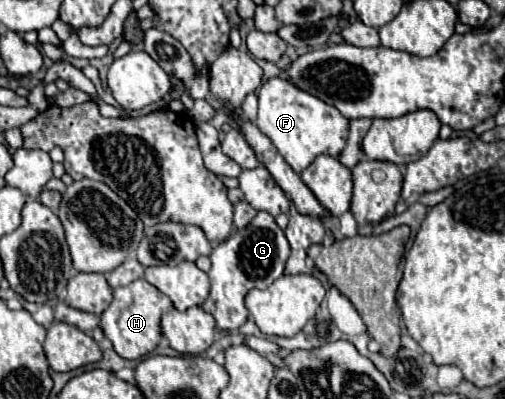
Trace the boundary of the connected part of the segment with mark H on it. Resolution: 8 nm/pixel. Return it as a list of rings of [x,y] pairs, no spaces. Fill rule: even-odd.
[[[144,278],[134,280],[130,286],[112,289],[112,304],[100,316],[100,328],[104,330],[104,336],[112,342],[116,354],[126,360],[138,360],[152,354],[160,340],[161,316],[173,308],[171,300],[160,290],[154,290],[154,286],[150,286],[150,282]]]

